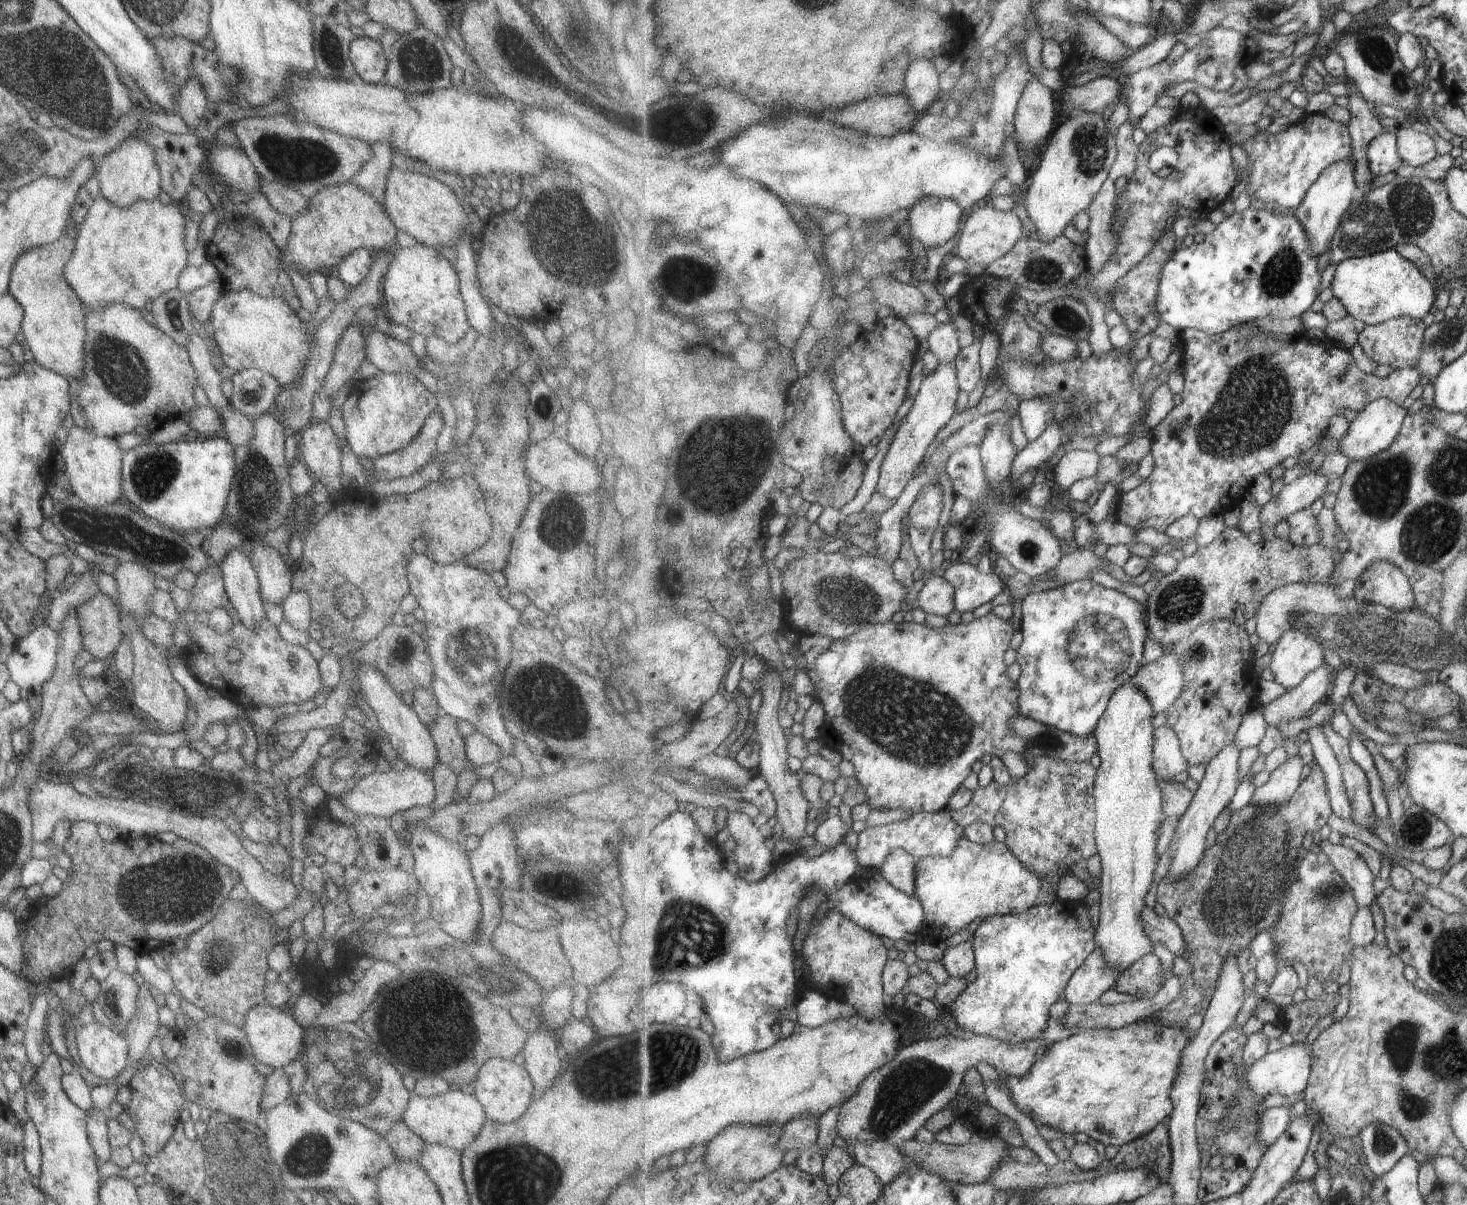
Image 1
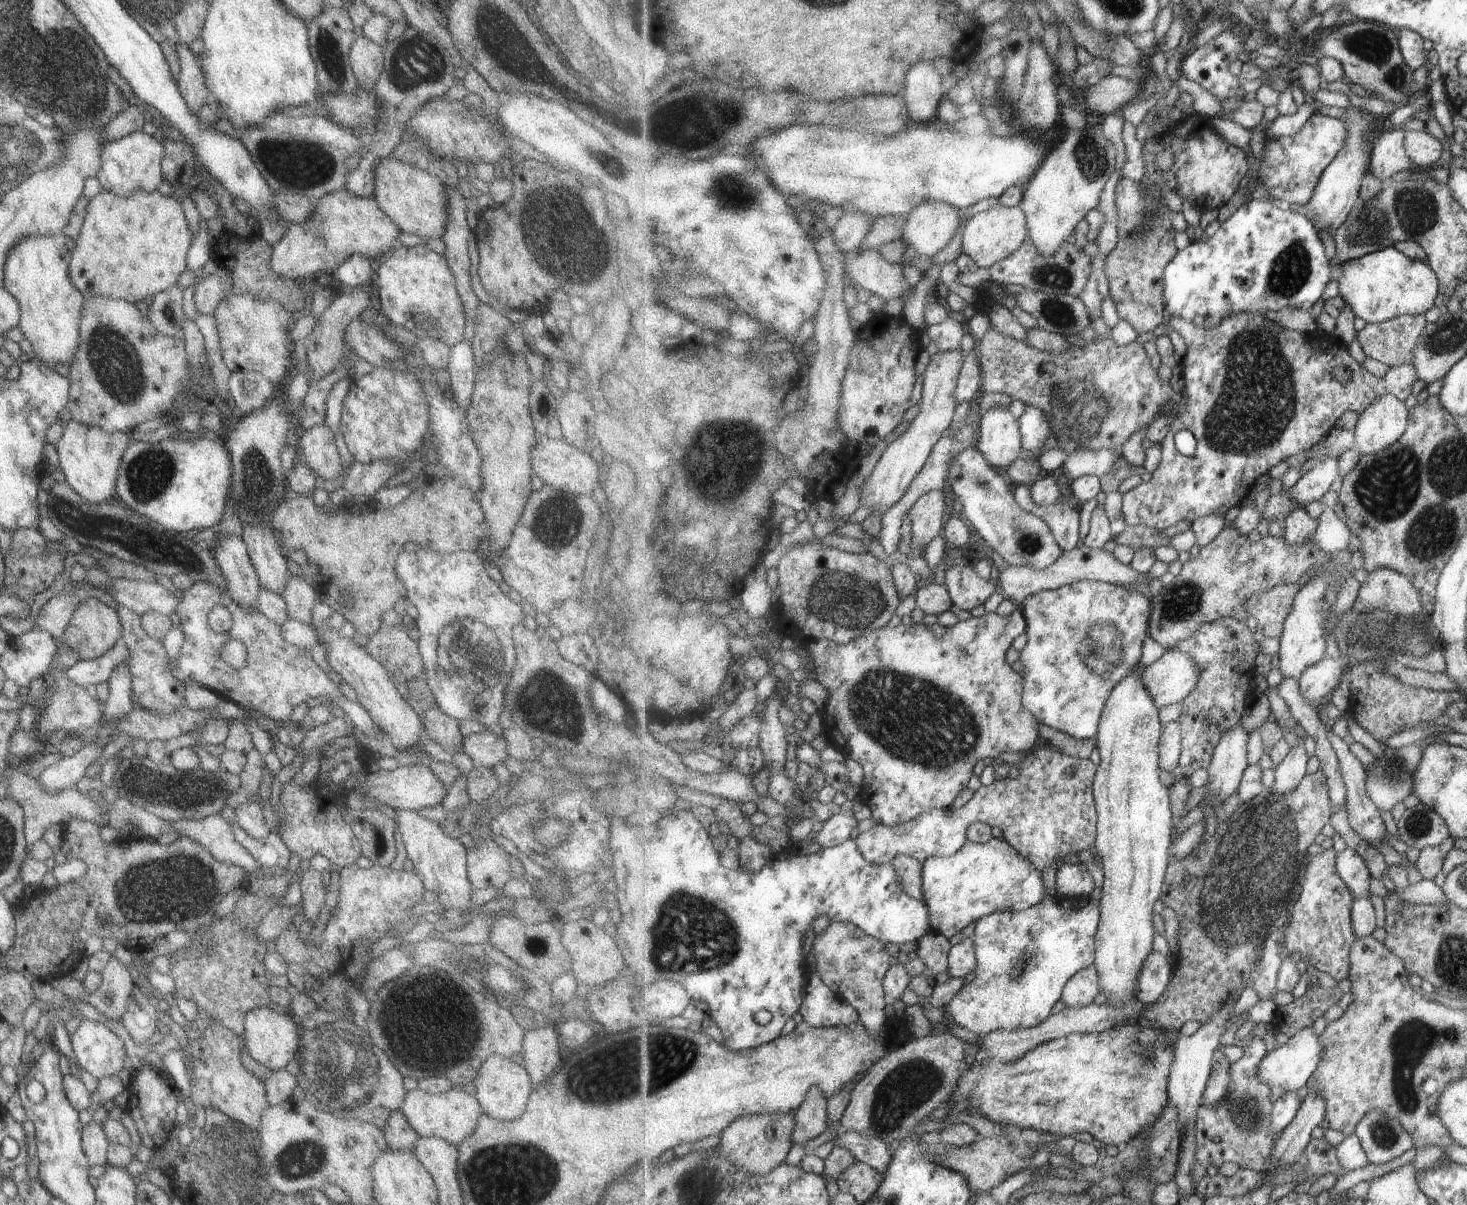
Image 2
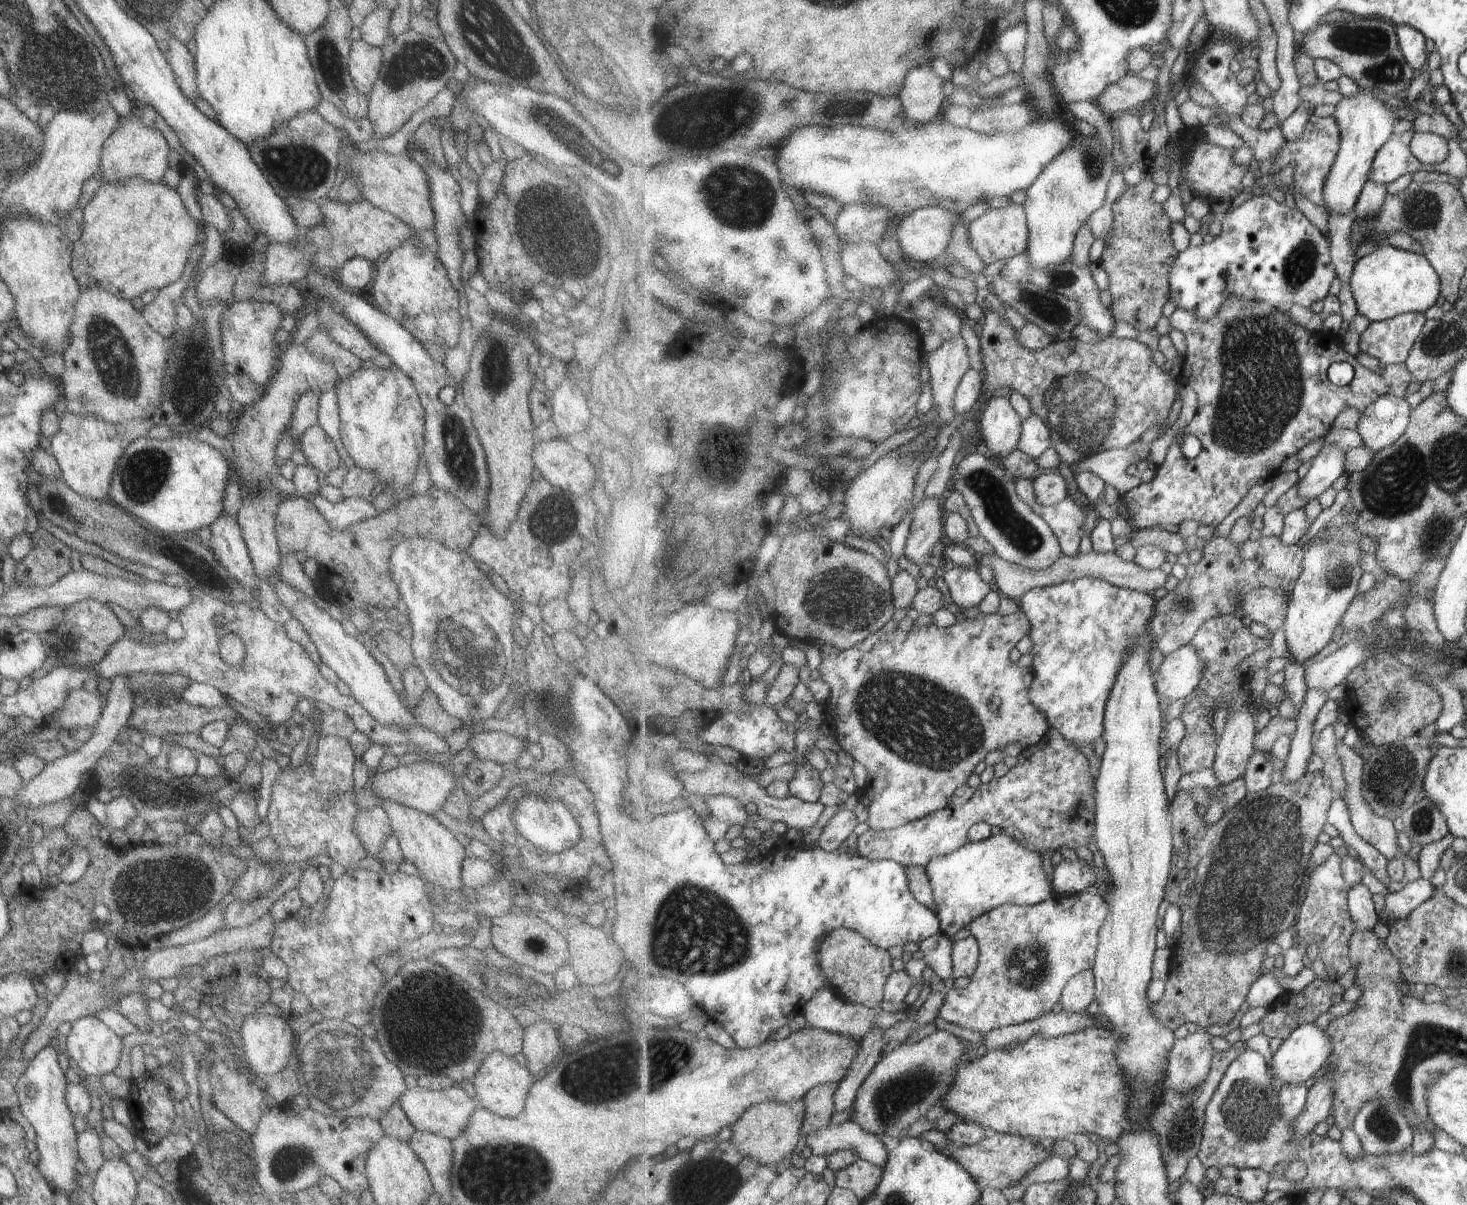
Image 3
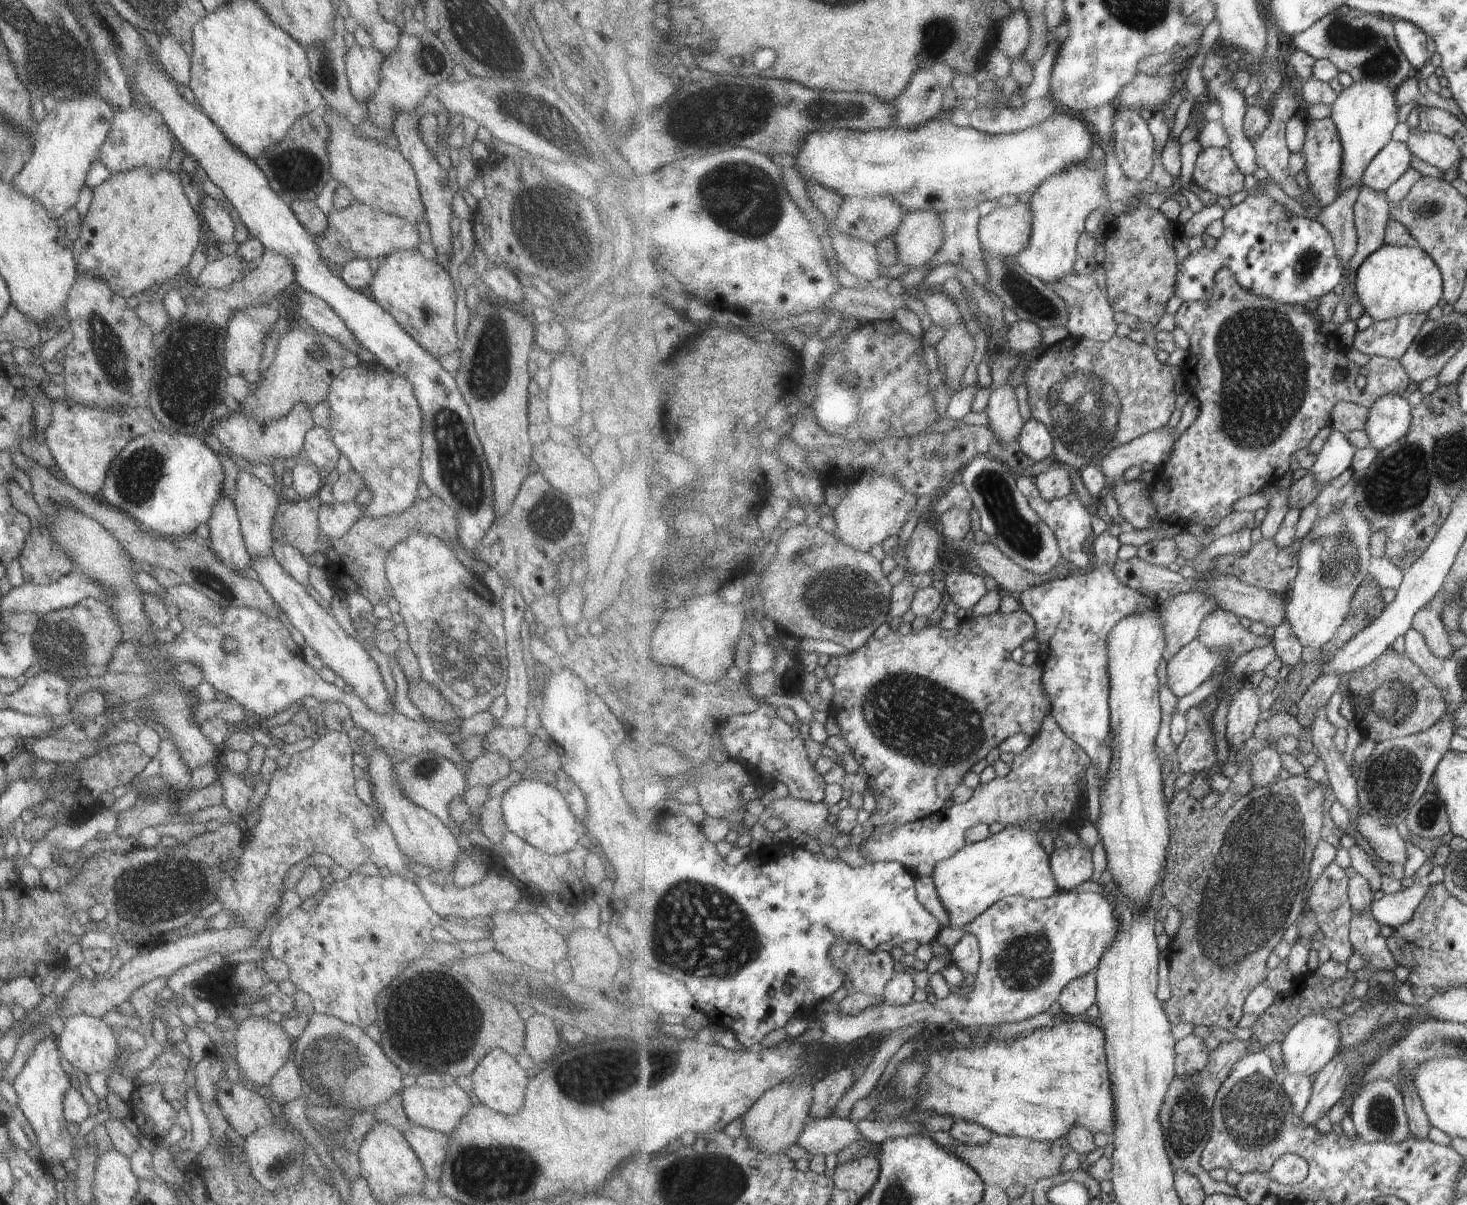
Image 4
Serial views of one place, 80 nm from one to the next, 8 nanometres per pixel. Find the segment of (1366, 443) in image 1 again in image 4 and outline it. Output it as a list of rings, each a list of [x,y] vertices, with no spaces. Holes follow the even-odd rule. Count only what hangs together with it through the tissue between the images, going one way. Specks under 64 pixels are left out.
[[[1385,395],[1377,400],[1363,430],[1369,435],[1369,446],[1382,451],[1407,435],[1412,427],[1412,410],[1401,395]]]

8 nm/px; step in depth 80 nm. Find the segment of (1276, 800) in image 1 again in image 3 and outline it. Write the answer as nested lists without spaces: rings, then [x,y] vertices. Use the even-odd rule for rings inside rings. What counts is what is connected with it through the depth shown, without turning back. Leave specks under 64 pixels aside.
[[[1308,688],[1305,702],[1295,716],[1296,729],[1291,738],[1289,756],[1282,772],[1282,782],[1295,782],[1301,780],[1307,774],[1307,766],[1311,762],[1314,753],[1313,735],[1317,713],[1326,699],[1325,690]]]

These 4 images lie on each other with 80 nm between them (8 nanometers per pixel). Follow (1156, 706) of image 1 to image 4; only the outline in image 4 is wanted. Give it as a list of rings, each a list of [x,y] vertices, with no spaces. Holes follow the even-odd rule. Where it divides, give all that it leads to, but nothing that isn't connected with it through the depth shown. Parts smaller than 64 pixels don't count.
[[[1198,638],[1189,646],[1183,647],[1177,655],[1175,655],[1168,663],[1168,681],[1172,686],[1174,693],[1181,698],[1185,694],[1191,694],[1193,690],[1197,690],[1203,682],[1211,678],[1215,672],[1224,670],[1224,664],[1228,663],[1228,653],[1226,649],[1221,651],[1211,650],[1206,647]]]

